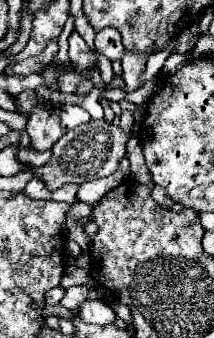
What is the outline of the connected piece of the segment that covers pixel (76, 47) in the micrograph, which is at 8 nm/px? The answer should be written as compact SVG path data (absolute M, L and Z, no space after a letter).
M73 31L69 37L69 59L75 63L75 69L79 73L85 73L85 71L91 71L97 67L95 53L87 47L87 43L83 41L83 37L77 31Z

